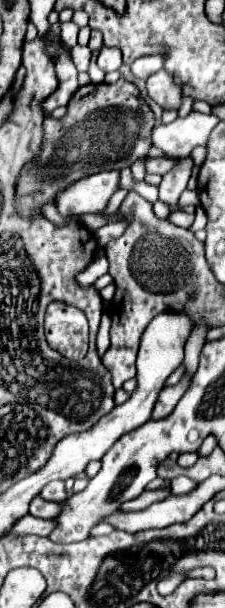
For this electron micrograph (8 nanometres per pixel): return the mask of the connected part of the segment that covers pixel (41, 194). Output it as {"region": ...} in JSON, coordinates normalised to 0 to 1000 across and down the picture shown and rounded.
{"region":[[[533,128],[507,138],[400,135],[356,141],[302,168],[293,191],[267,197],[213,191],[196,197],[187,253],[116,270],[80,293],[80,349],[133,359],[151,349],[178,349],[196,332],[231,332],[293,303],[444,280],[542,280],[622,260],[658,260],[676,211],[684,188],[631,164],[604,138]]]}

